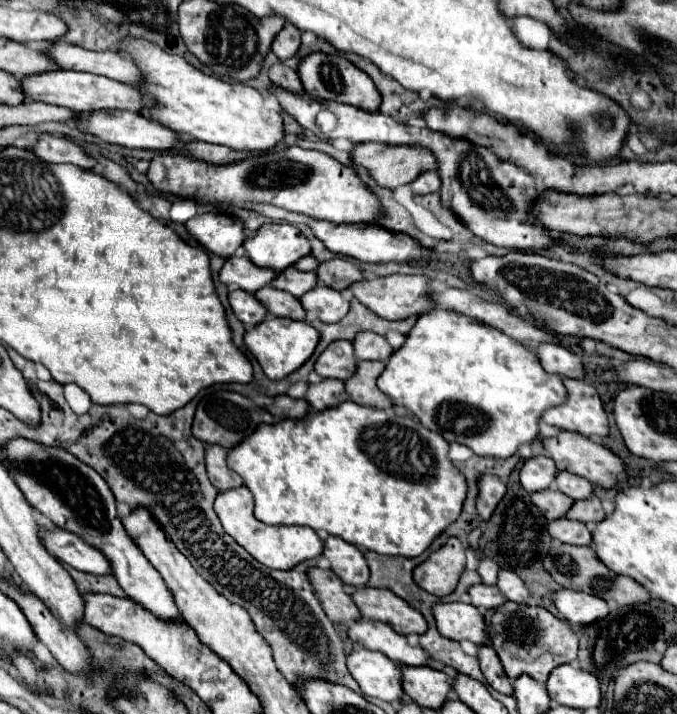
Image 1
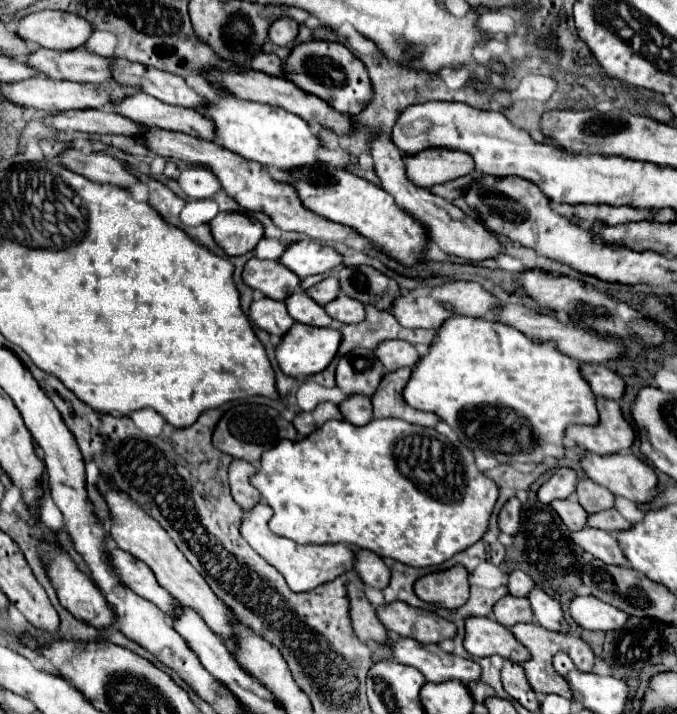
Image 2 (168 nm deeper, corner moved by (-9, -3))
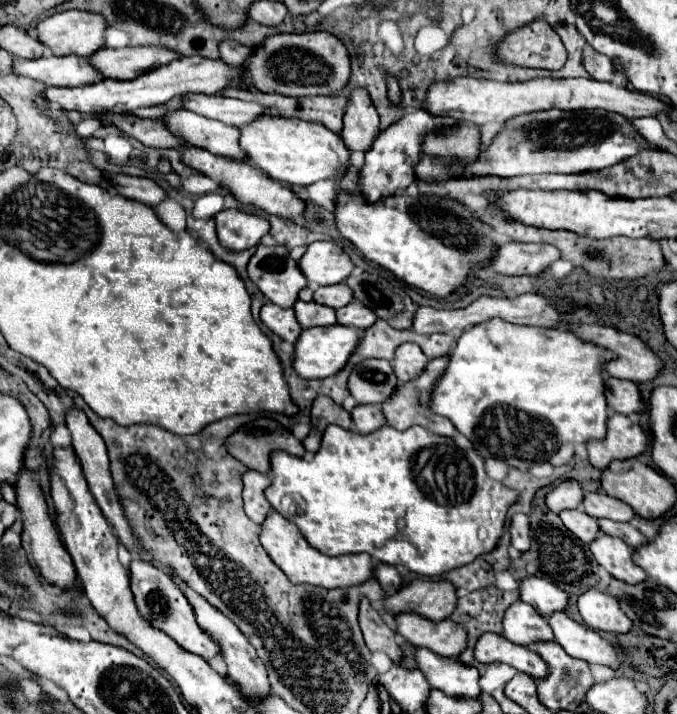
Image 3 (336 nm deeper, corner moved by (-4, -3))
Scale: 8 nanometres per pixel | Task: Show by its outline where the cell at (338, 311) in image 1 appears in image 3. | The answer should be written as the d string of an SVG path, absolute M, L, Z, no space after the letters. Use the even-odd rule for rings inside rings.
M353 300L345 308L337 310L337 322L343 324L343 326L353 326L353 328L359 328L359 330L367 330L369 326L373 326L377 322L377 316L365 304L361 304L359 300Z

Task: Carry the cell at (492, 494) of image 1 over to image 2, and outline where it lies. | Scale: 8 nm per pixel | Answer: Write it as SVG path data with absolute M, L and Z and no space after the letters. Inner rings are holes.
M512 496L500 510L498 514L498 528L504 534L514 536L514 532L518 530L518 516L520 516L520 500L516 496Z

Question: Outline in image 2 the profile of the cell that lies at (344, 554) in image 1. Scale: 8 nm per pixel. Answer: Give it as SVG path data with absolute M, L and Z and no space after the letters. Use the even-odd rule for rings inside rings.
M356 550L354 570L358 572L360 580L366 586L382 590L390 582L390 568L384 564L384 560L378 554L374 554L370 550Z

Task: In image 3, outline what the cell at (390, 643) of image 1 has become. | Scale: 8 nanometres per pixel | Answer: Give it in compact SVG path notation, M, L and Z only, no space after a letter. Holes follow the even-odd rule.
M427 648L415 650L415 660L429 680L431 688L437 688L453 698L479 698L479 670L465 666L455 658L443 658Z

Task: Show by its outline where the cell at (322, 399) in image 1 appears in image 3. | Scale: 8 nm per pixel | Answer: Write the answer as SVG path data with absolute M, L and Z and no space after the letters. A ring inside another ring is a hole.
M355 406L353 412L351 412L351 418L353 418L353 424L355 424L355 430L359 434L371 434L383 426L387 426L387 420L381 412L381 406Z

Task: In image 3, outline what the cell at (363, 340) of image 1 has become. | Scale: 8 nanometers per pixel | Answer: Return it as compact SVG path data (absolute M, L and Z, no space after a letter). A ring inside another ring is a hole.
M401 344L401 348L397 348L395 352L393 370L401 382L409 382L425 370L427 362L427 356L421 352L417 344Z

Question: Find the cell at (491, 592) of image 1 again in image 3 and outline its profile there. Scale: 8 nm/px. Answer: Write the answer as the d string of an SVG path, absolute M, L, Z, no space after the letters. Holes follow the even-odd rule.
M519 600L513 608L509 608L509 612L505 612L503 636L513 644L531 646L535 642L553 640L553 630L541 614L535 614L531 604Z

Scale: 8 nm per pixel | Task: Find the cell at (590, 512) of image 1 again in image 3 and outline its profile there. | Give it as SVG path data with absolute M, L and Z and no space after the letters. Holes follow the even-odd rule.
M599 520L599 524L601 524L601 530L603 530L605 534L609 534L609 536L617 536L617 538L621 538L623 542L627 542L627 544L633 546L633 548L639 548L641 544L647 542L647 538L645 538L635 526L631 526L631 524L627 524L627 522Z

